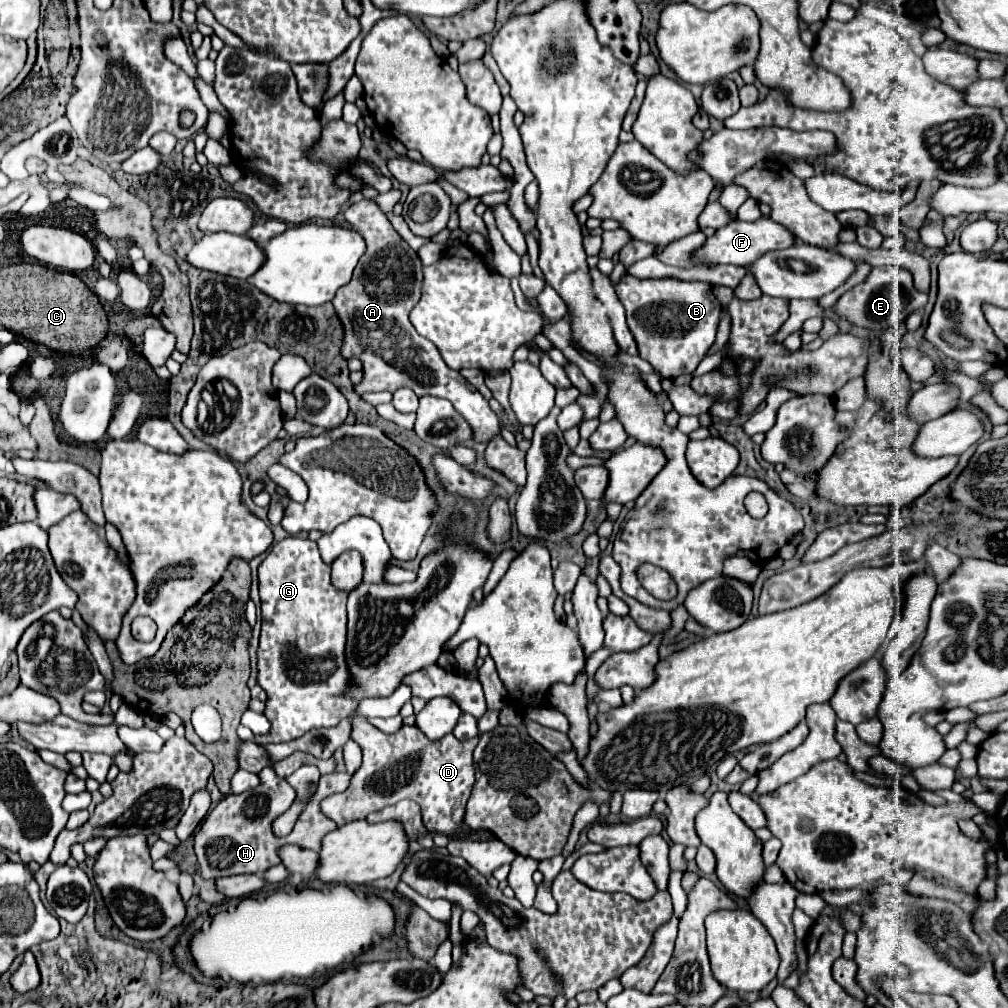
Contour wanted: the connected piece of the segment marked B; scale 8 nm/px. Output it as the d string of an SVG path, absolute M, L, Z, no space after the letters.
M624 274L616 284L616 294L626 308L628 328L638 344L640 358L650 362L658 374L668 378L688 374L714 346L722 314L722 306L714 294L714 284L676 278L640 280Z

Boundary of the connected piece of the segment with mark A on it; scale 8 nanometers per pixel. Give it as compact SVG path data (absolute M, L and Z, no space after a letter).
M370 200L348 206L344 210L344 218L366 240L366 254L358 260L352 280L342 286L332 300L344 330L340 356L346 360L358 358L362 362L364 376L358 390L364 394L410 388L418 396L428 394L446 398L466 418L466 422L470 422L474 428L474 440L488 442L500 432L498 416L492 412L482 394L460 376L460 372L446 366L438 348L430 340L422 338L408 318L422 296L422 262L418 254Z

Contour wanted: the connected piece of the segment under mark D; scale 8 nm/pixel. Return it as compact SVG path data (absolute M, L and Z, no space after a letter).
M356 716L352 722L352 740L356 740L362 748L362 766L352 774L346 792L330 796L322 802L322 812L338 826L344 826L356 818L366 818L370 812L378 812L400 800L414 800L420 804L426 830L448 836L448 852L464 858L480 874L490 876L492 870L502 864L510 864L516 858L514 850L494 836L488 840L460 838L476 832L464 822L464 812L474 786L472 752L478 744L478 736L458 740L454 734L446 734L446 738L430 742L416 726L402 726L398 732L386 734L368 724L364 716Z

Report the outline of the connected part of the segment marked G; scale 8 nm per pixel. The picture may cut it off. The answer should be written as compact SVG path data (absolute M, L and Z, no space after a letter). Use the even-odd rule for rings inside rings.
M288 536L280 540L258 568L260 578L260 600L262 600L262 634L256 652L258 686L252 688L252 698L266 702L264 716L270 720L272 730L264 736L254 736L258 744L266 742L288 742L300 738L312 728L330 728L352 714L358 702L348 702L338 698L346 688L346 662L344 662L344 642L346 642L346 598L348 592L338 590L332 584L330 564L320 556L318 544L310 538Z

